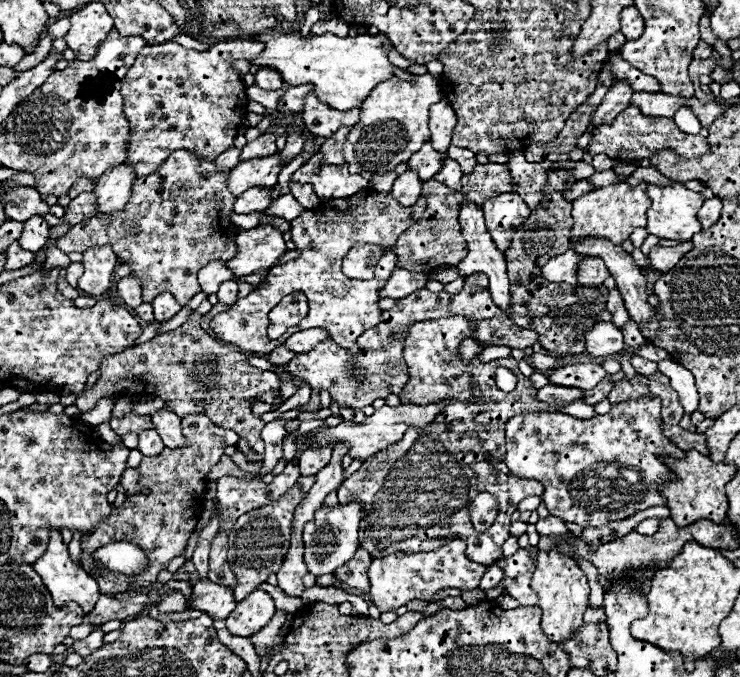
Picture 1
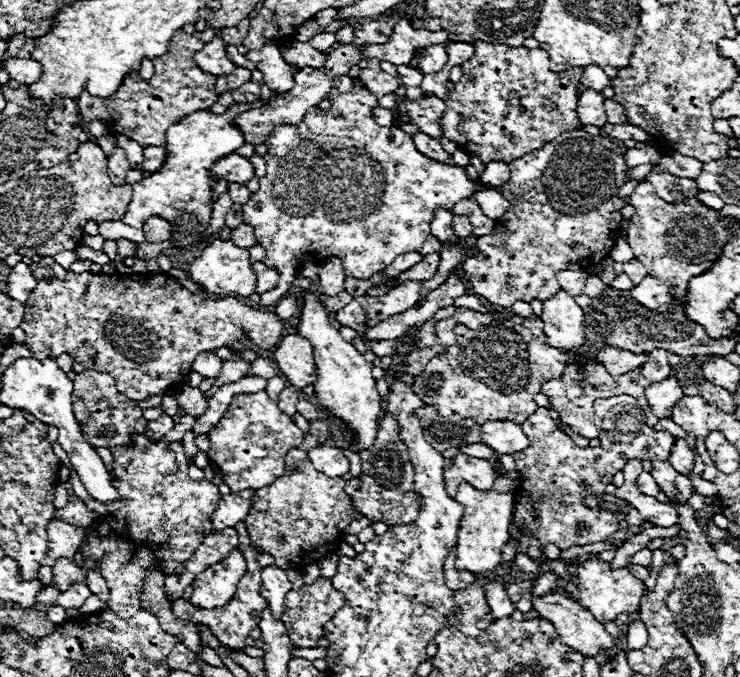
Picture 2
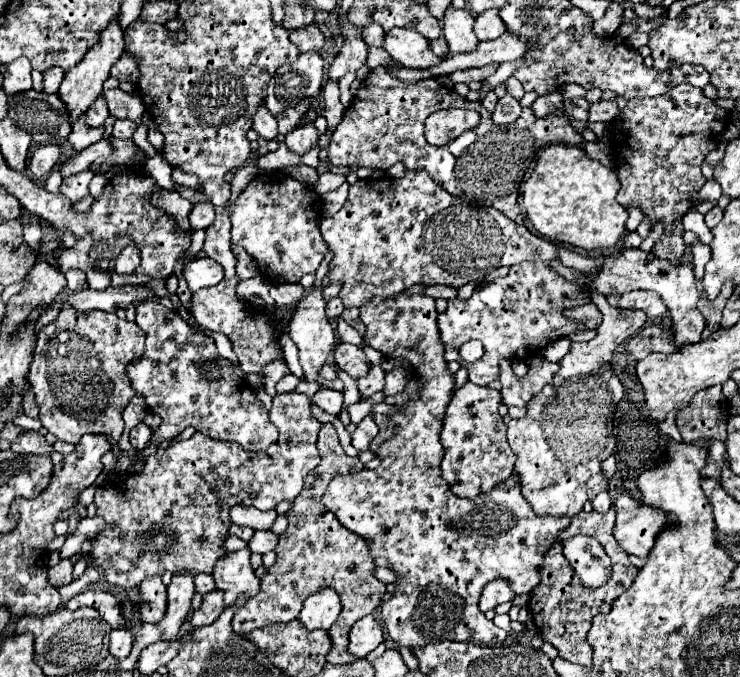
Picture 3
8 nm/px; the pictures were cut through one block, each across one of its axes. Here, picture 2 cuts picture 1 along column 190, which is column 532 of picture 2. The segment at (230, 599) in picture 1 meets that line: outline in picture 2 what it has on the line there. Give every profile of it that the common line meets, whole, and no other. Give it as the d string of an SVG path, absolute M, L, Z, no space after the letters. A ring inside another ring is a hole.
M546 592L544 596L534 596L532 608L540 616L544 616L546 620L552 620L552 624L556 624L556 632L560 632L562 644L576 648L584 656L596 656L600 648L610 650L614 646L614 638L604 630L604 626L586 608L582 608L576 600L572 600L570 596L564 596L560 592Z

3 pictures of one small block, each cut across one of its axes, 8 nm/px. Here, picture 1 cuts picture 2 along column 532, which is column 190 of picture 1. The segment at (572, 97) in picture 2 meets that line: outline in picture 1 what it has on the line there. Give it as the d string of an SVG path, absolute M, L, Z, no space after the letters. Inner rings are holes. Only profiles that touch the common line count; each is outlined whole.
M224 40L212 46L212 50L198 52L188 50L176 42L144 46L136 56L136 62L126 72L124 86L124 114L130 122L130 144L136 148L136 160L126 160L134 164L136 178L148 176L154 172L174 150L192 150L208 160L216 160L224 150L234 146L234 138L238 136L238 126L246 114L246 86L242 78L232 70L228 62L232 60L250 60L264 50L264 44L248 42L248 40Z

